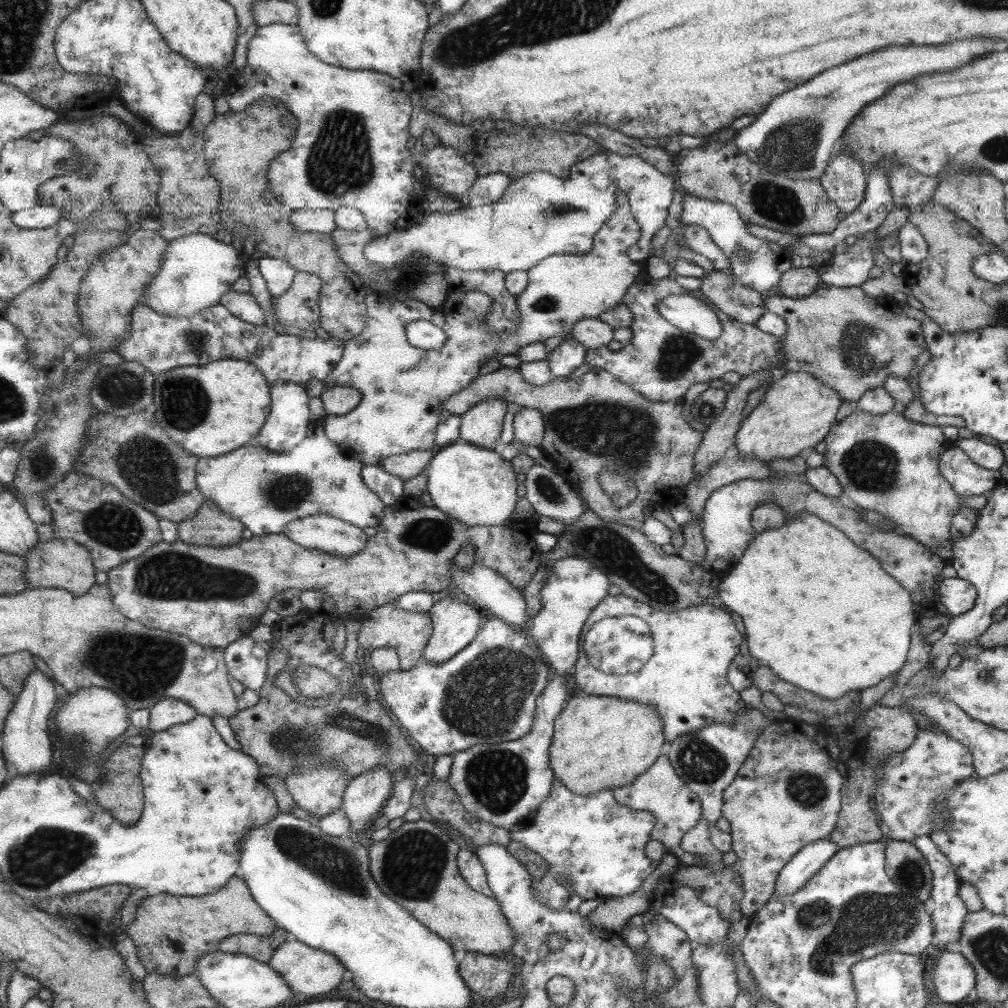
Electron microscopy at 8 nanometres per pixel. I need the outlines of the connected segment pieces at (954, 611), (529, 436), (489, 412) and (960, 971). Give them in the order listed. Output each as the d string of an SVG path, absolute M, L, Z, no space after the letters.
M945 578L940 585L938 600L953 617L970 611L977 599L978 590L969 580Z
M533 408L522 409L515 414L513 420L514 442L540 447L545 434L542 413Z
M491 398L461 415L460 441L492 449L493 452L500 449L506 404L505 400Z
M947 950L931 959L929 978L935 997L948 1004L964 1001L978 982L978 976L966 957L961 952Z

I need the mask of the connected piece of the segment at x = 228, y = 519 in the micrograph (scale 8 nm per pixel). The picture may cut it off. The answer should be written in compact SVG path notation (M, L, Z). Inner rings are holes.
M210 499L188 520L178 523L178 540L212 548L234 546L243 539L243 521L236 520Z

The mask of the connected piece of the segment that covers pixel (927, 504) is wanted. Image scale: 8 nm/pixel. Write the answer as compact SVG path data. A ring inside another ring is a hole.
M857 408L842 421L836 421L823 441L826 444L823 466L838 479L843 500L879 512L902 534L937 552L946 564L956 563L952 522L963 506L984 508L988 494L975 496L968 503L943 476L939 468L944 452L941 426L917 423L897 412L877 415Z

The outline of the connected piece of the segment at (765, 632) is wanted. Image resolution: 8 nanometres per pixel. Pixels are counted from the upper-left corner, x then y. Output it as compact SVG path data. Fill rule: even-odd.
M804 511L802 515L788 518L787 522L778 528L756 533L751 546L744 551L743 558L738 561L738 564L732 568L727 576L721 579L719 592L722 603L726 610L742 616L742 620L746 624L744 640L750 646L750 654L758 660L764 660L774 674L777 674L782 680L794 684L794 686L799 686L822 698L836 700L844 698L844 695L851 694L852 691L861 691L876 686L888 676L897 673L900 666L904 666L904 662L906 662L908 648L910 648L910 634L912 634L912 628L916 624L911 593L887 569L884 569L880 561L872 556L867 549L860 548L860 545L857 545L847 533L840 531L835 525L828 524L828 521L822 520L812 513Z

